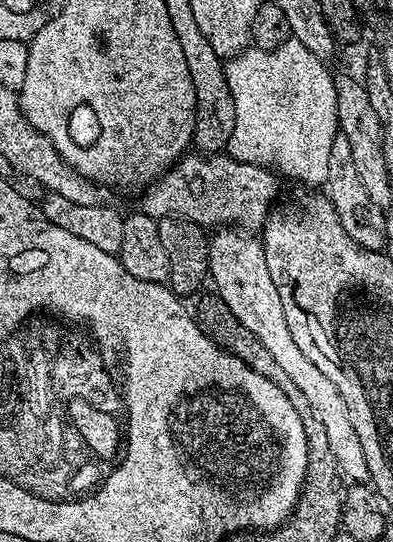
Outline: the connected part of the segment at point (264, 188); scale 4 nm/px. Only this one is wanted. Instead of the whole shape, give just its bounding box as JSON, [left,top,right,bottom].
[139,153,278,229]

